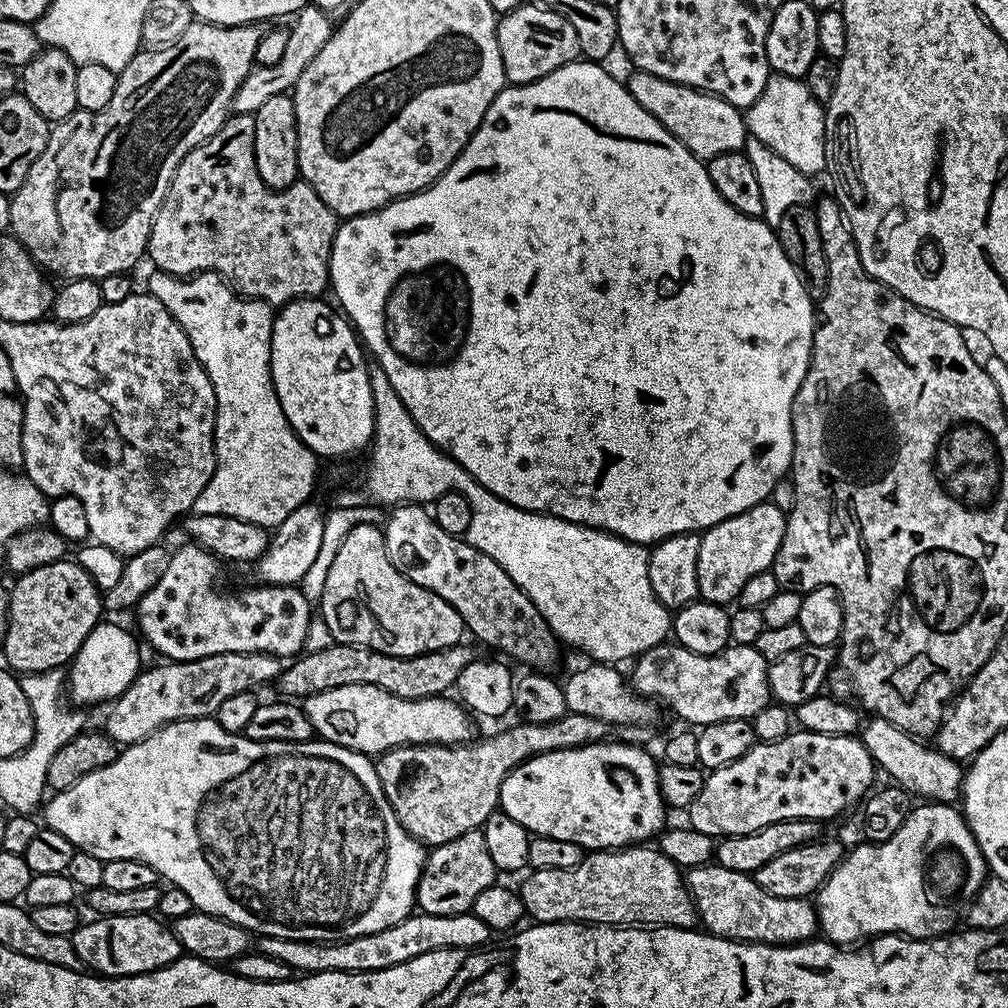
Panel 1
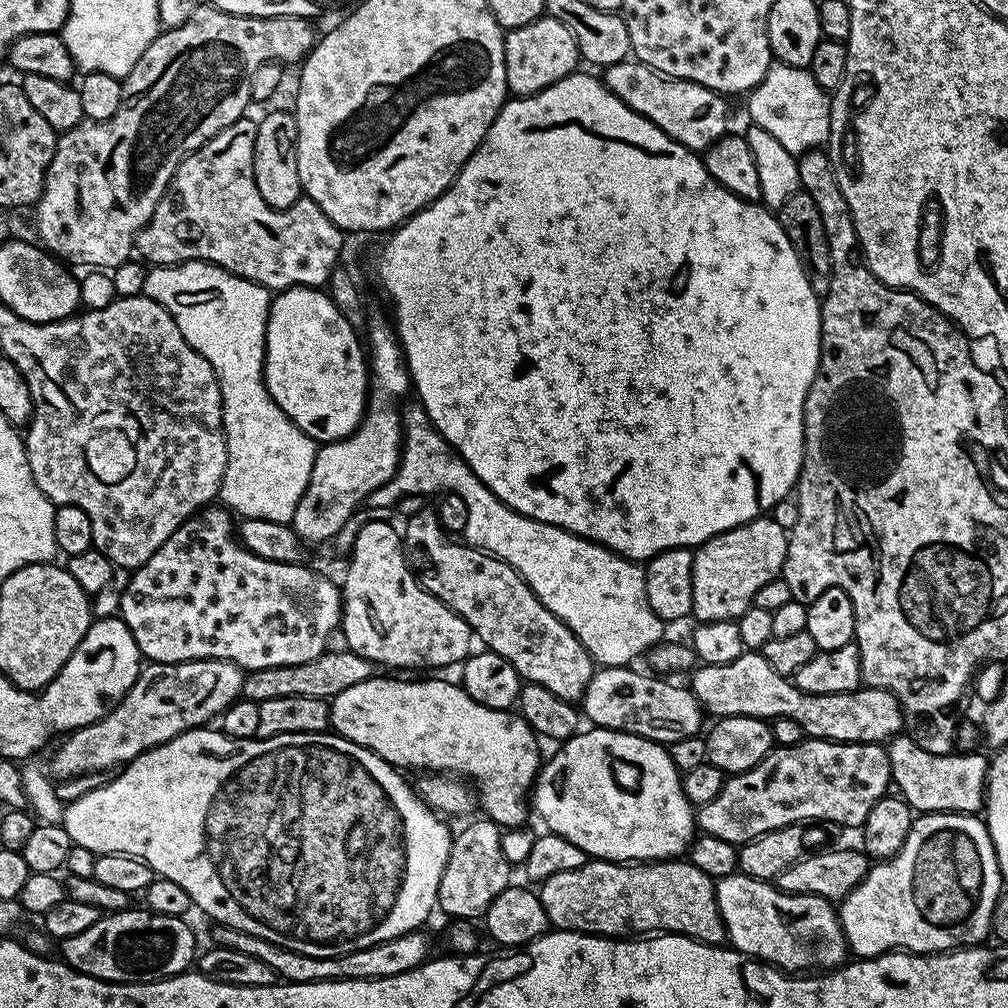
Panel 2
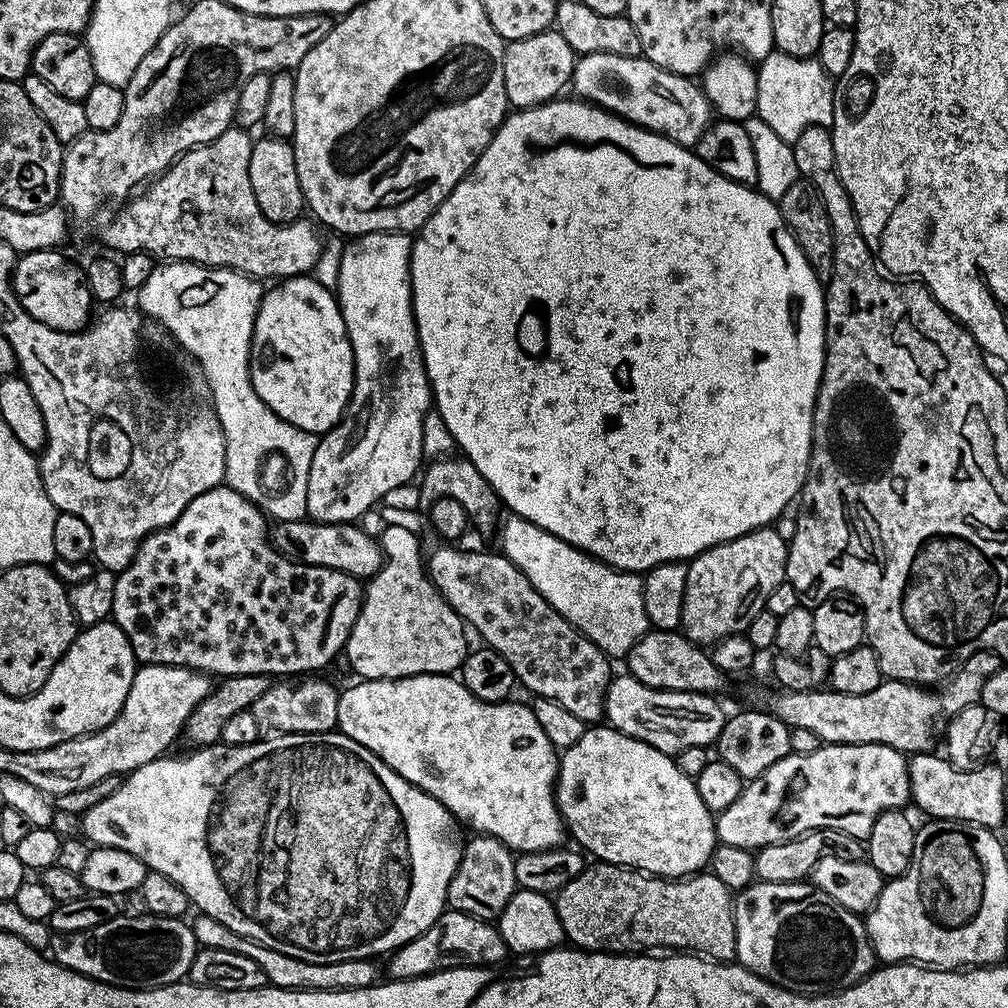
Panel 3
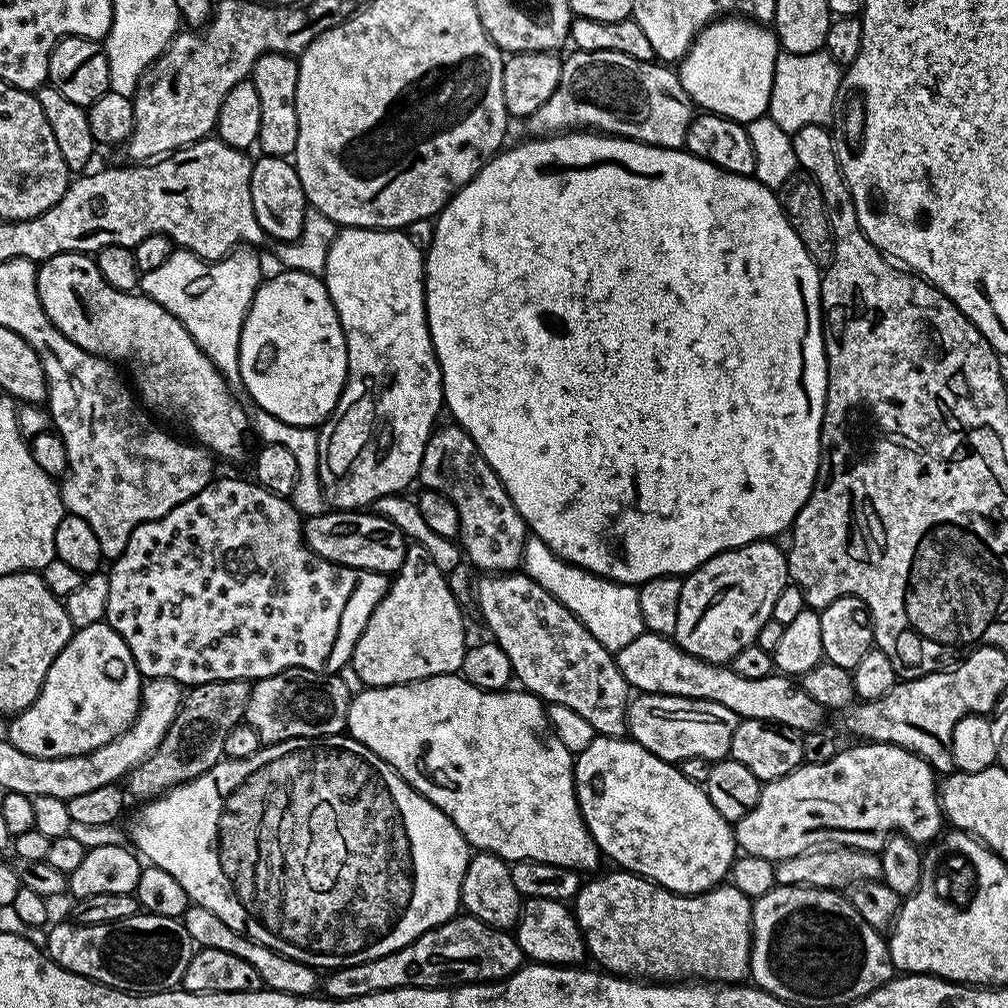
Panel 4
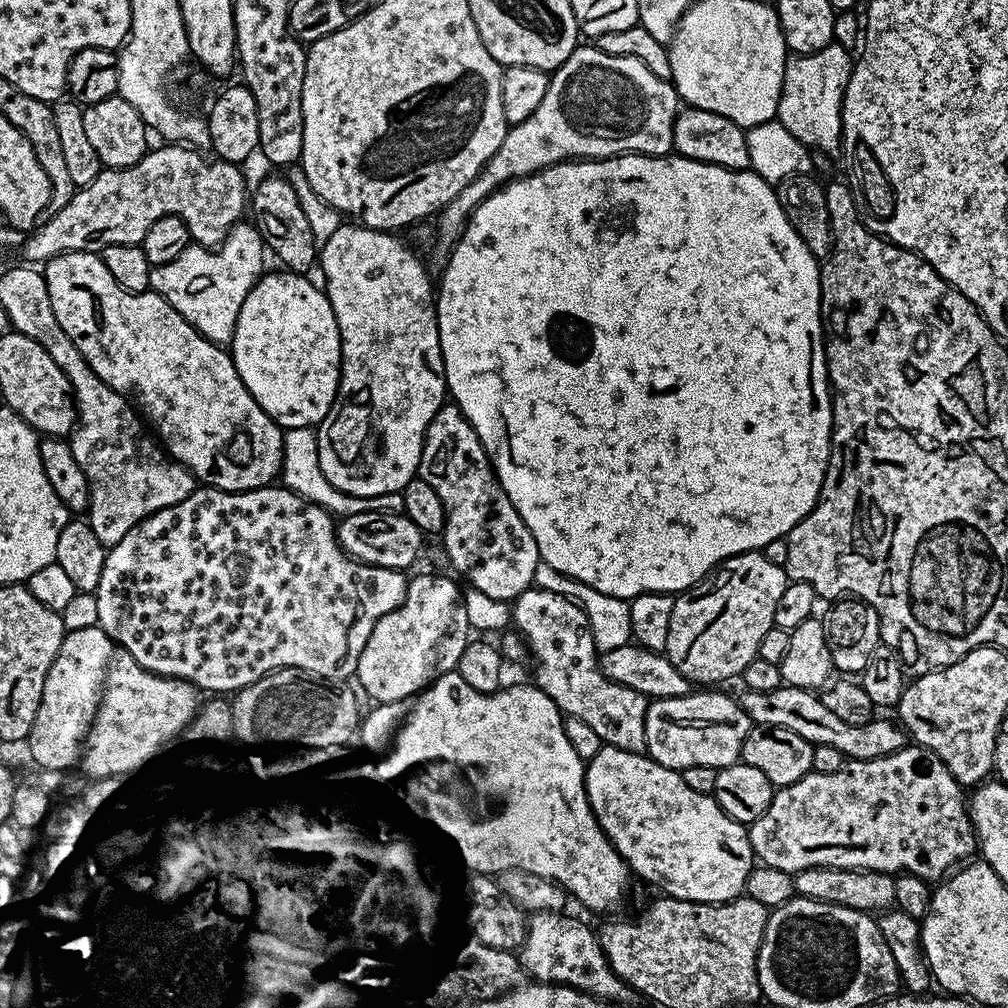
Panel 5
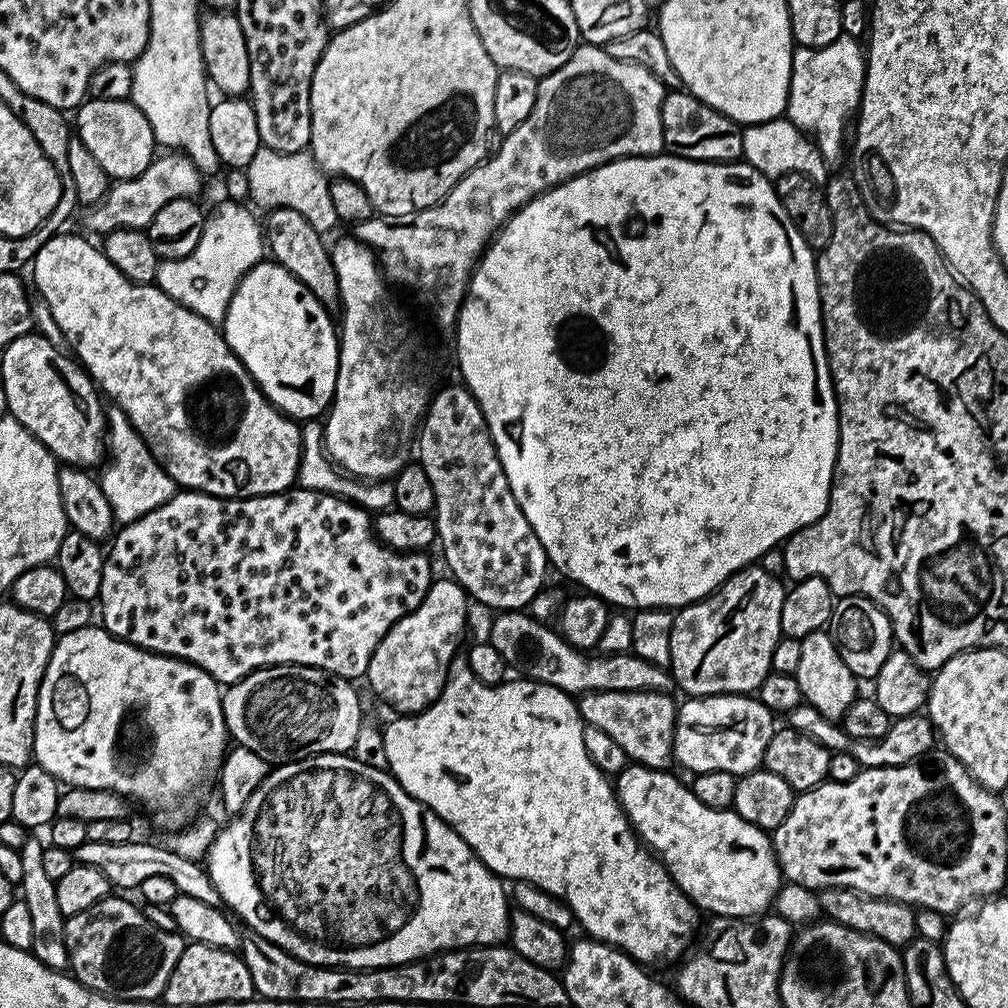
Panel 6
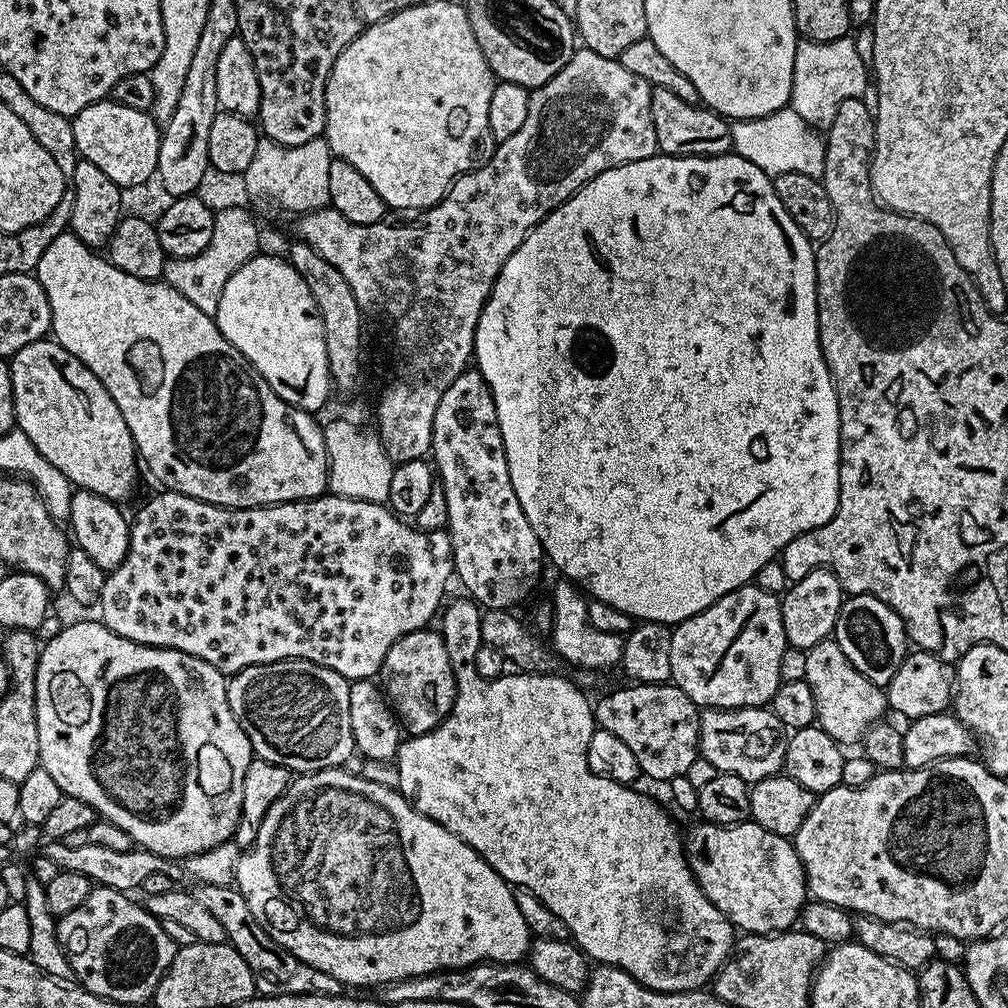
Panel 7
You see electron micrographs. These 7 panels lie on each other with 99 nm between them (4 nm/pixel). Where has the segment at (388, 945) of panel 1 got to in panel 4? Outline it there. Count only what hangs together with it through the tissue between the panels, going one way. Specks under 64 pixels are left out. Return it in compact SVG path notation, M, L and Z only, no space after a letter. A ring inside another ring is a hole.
M189 903L182 919L186 926L186 934L190 934L193 945L210 950L226 950L226 954L238 954L238 958L246 958L246 962L250 962L250 966L254 966L254 970L258 970L258 974L262 974L265 989L273 992L288 992L291 996L311 996L317 991L317 969L297 960L286 958L282 953L270 950L259 944L258 941L243 936L241 932L230 930L230 926L226 926L226 922L222 922L222 918L218 918L218 914L206 910L206 906Z

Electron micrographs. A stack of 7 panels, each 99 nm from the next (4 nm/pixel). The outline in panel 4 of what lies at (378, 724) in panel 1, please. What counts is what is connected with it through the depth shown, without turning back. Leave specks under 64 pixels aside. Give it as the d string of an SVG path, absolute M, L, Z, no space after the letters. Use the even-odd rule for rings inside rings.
M460 674L431 676L425 680L416 680L410 686L395 684L385 688L365 687L360 691L364 692L357 691L348 707L347 735L353 736L355 740L362 742L362 746L366 746L374 754L378 754L378 758L382 758L389 764L415 792L425 796L431 804L438 806L438 810L442 810L448 815L454 822L454 826L458 826L458 830L468 839L469 845L476 852L492 852L495 856L501 856L502 859L509 862L537 860L554 866L575 868L584 874L591 873L596 870L591 870L591 868L599 866L600 860L602 861L600 847L589 834L576 801L576 773L573 753L568 752L566 746L562 746L562 742L558 742L558 734L554 734L554 730L550 726L546 705L540 697L533 696L531 692L523 690L487 692L474 686Z

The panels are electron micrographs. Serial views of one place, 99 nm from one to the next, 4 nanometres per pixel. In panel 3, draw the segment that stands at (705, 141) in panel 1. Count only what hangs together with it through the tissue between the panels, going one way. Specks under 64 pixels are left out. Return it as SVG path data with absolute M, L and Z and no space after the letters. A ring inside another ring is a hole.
M586 54L576 61L572 75L571 91L579 99L597 104L607 112L613 112L640 128L656 132L681 144L695 149L698 138L714 116L708 103L708 95L695 79L668 72L654 66L643 58L619 56L618 54Z

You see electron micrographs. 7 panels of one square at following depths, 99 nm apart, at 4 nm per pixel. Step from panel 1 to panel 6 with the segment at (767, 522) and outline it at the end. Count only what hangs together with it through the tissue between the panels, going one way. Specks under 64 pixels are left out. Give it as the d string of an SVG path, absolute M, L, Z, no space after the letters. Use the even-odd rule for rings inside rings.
M749 566L710 593L705 600L679 609L670 630L670 671L675 687L693 696L742 696L759 693L772 669L775 647L782 633L782 602L786 591L781 577L772 576L762 567Z

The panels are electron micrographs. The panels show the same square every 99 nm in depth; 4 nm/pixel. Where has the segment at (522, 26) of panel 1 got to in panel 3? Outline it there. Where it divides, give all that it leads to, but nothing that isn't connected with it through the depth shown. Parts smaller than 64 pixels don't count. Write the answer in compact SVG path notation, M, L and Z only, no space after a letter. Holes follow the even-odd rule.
M555 30L507 41L502 58L502 82L506 86L509 105L519 110L557 99L563 93L560 91L571 85L577 59L578 53L572 49L570 42L566 42L566 38Z

